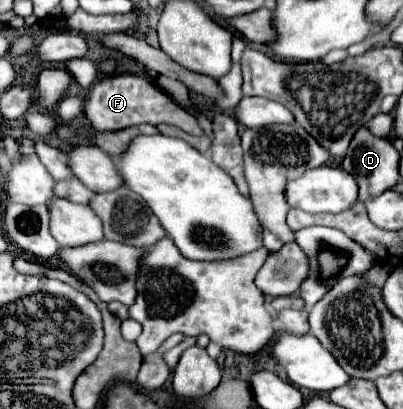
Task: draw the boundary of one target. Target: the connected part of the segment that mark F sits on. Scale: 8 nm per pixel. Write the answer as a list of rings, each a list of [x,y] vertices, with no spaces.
[[[134,73],[108,75],[102,81],[94,83],[84,99],[84,115],[88,117],[92,127],[100,131],[116,131],[140,123],[150,123],[150,125],[168,123],[180,127],[190,135],[202,135],[202,129],[188,111],[184,111],[178,103],[174,103],[174,99],[166,95],[162,89],[154,87],[146,77]]]

